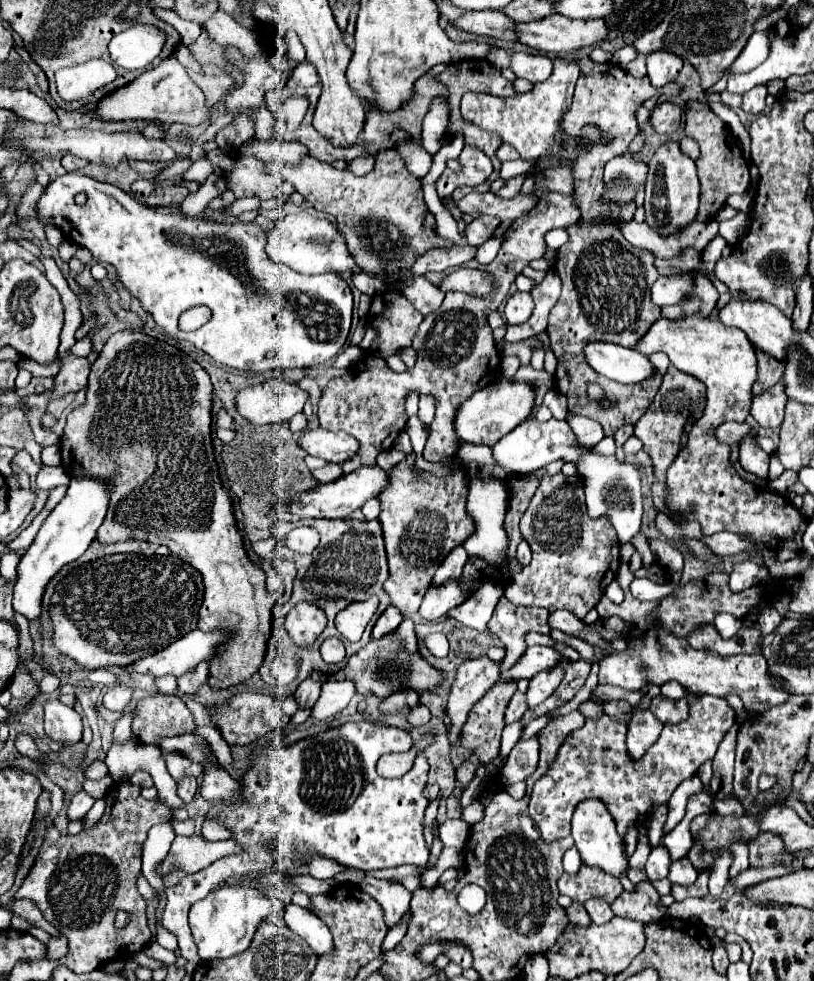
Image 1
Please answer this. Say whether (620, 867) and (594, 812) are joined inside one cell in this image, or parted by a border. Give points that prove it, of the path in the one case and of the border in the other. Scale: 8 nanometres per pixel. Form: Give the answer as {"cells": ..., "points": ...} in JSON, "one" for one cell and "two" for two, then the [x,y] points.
{"cells":"one","points":[[609,856]]}

